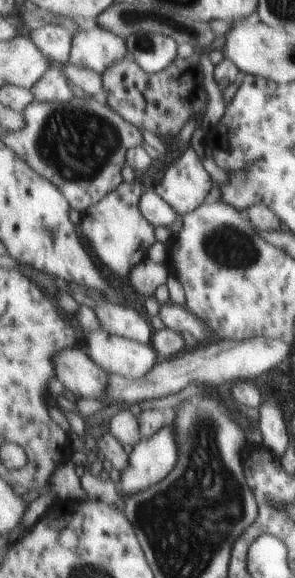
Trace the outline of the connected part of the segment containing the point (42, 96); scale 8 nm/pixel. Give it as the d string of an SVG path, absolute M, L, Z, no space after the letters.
M61 64L52 67L32 86L31 90L37 101L67 102L74 97L73 90L67 84L68 76Z

